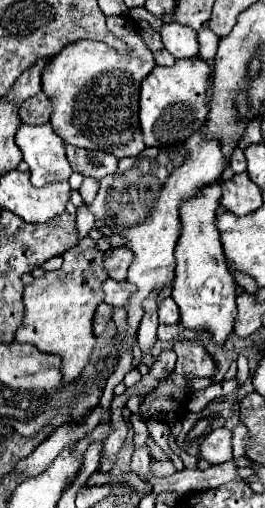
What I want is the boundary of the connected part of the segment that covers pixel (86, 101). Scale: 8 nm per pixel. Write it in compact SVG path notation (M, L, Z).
M109 16L107 26L129 46L127 54L103 42L75 42L45 64L41 88L53 104L51 126L67 144L111 152L117 158L137 156L145 148L137 112L139 88L141 80L155 68L155 56L139 36L137 22L131 16Z

